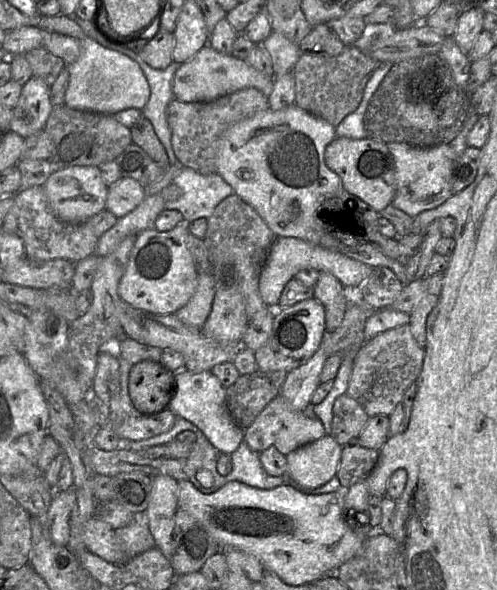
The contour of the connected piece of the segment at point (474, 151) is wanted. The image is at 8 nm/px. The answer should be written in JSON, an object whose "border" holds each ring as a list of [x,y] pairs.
{"border":[[[467,147],[455,158],[448,183],[453,195],[470,186],[477,176],[481,151],[479,148]]]}

